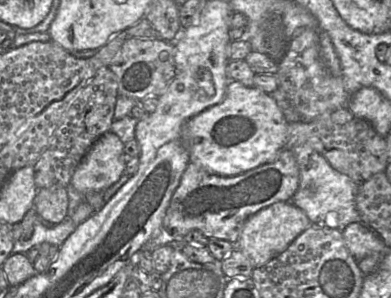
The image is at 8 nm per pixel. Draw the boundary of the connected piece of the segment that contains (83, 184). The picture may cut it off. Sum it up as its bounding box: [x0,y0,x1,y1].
[71,131,125,193]

